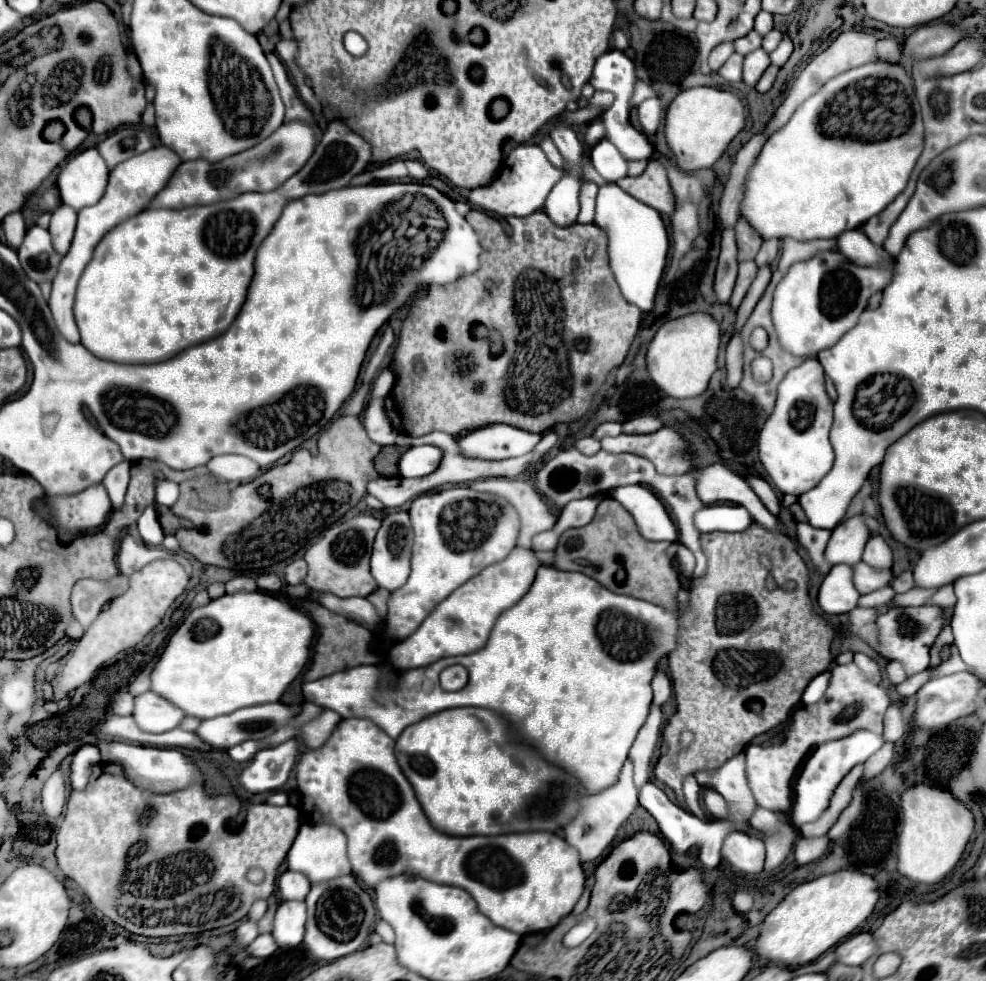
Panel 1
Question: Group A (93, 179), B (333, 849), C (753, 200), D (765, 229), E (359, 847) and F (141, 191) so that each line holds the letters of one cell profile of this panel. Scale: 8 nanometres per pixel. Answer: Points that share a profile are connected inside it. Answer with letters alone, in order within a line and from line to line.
A
B
C D
E
F

